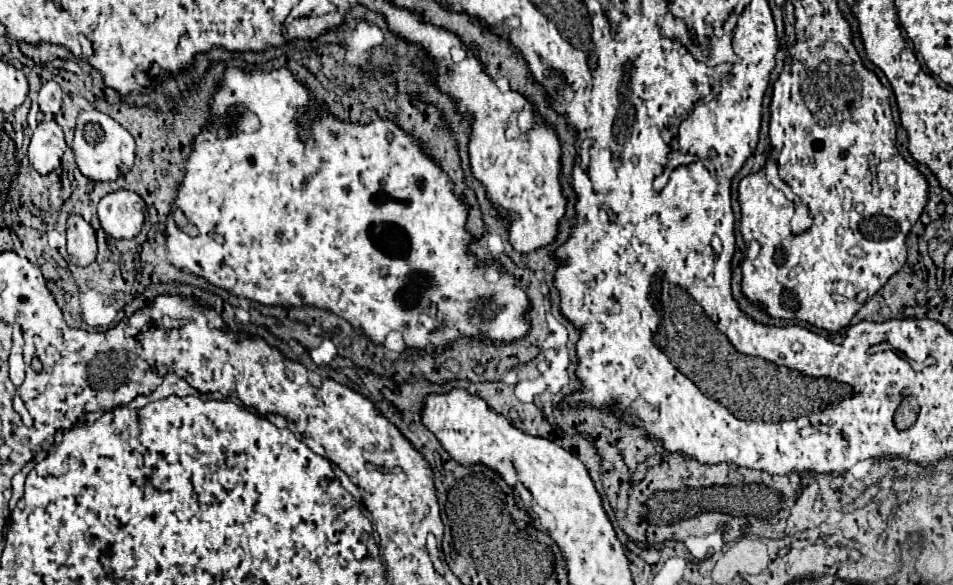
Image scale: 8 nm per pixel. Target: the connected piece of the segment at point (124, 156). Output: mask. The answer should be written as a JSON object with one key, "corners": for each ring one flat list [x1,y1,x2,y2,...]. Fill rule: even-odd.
{"corners":[[96,108,80,112,72,150,74,150,76,164,78,164,80,172,92,182,116,180,118,176,124,176,126,172,130,172,134,166,134,138,132,138,132,134,124,126,120,126,116,120,112,120,110,116,102,114]]}

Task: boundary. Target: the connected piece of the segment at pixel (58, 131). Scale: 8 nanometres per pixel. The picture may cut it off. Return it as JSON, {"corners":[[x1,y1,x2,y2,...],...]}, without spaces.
{"corners":[[54,120,40,122,28,146,28,158,30,164,36,168,36,172,42,176,54,172,60,166,60,158,64,150,66,150,66,142,62,128]]}

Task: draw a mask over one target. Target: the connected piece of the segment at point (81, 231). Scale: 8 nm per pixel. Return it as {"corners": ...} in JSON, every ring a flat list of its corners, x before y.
{"corners":[[76,214,68,218,68,256,76,266,88,266,96,258,96,232]]}

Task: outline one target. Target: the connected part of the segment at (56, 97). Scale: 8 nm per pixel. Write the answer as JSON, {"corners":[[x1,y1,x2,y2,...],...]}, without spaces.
{"corners":[[46,82,38,92,38,106,46,116,56,116,62,108,62,90,56,82]]}

